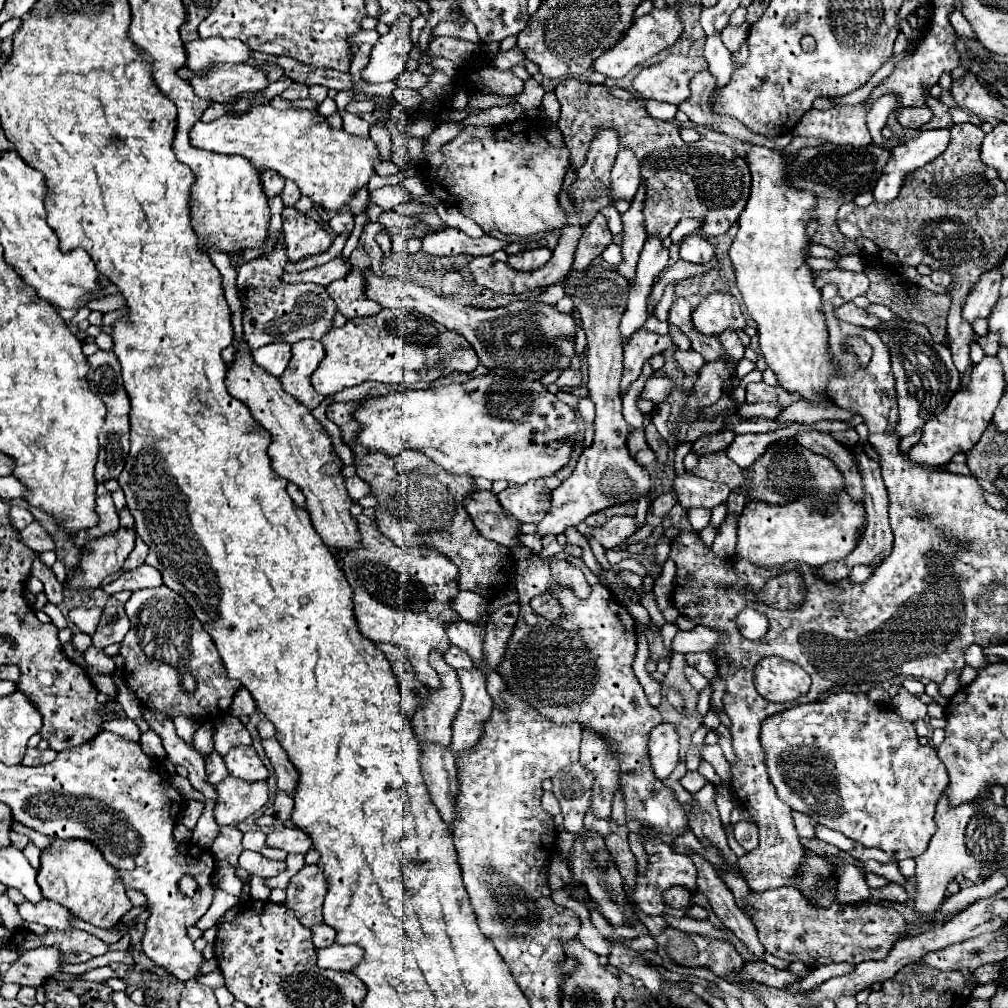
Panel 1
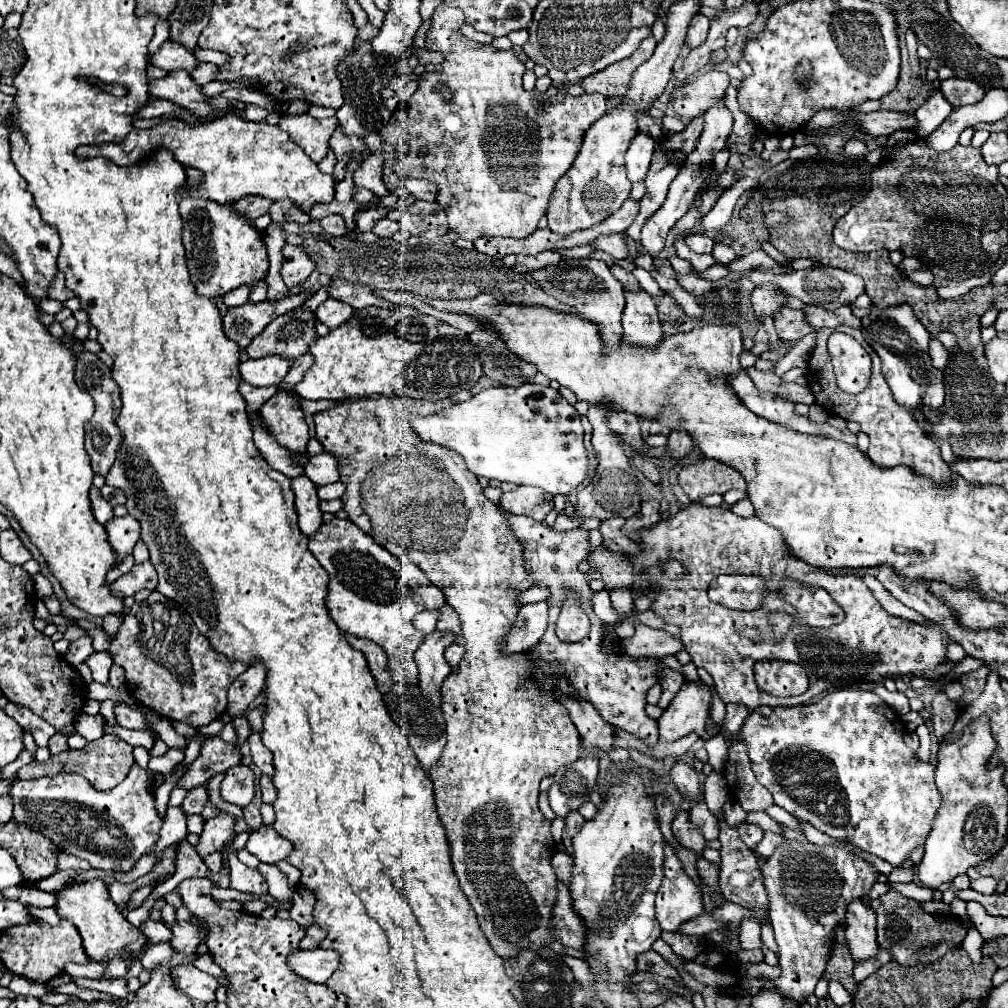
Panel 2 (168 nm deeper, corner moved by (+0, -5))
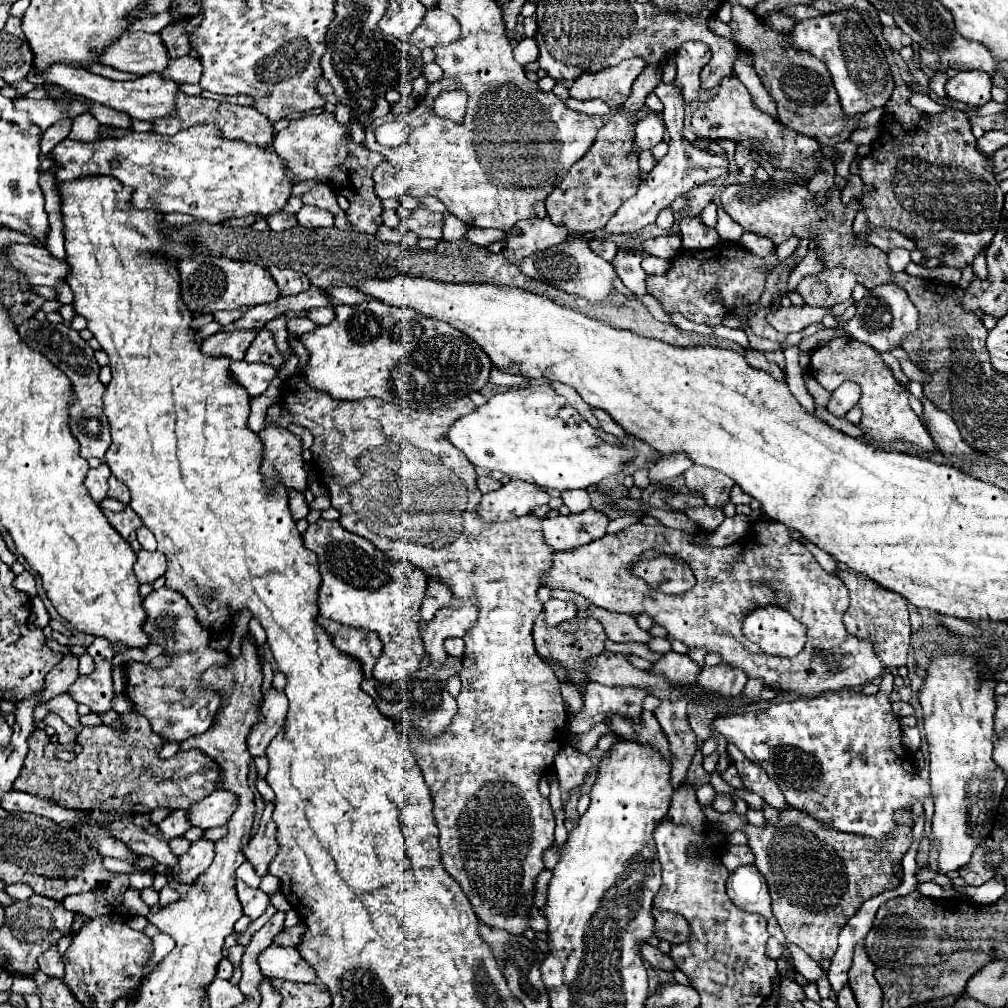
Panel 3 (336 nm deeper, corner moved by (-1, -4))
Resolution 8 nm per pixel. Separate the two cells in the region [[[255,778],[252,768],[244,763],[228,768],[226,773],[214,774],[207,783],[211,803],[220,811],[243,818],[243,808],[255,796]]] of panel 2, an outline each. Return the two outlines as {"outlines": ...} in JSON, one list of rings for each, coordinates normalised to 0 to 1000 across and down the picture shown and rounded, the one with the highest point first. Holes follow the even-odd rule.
{"outlines":[[[[242,757],[226,762],[219,777],[219,790],[238,802],[246,800],[253,790],[253,772],[250,762]]],[[[222,767],[212,768],[205,777],[205,786],[207,787],[207,793],[209,797],[213,799],[218,805],[228,806],[228,808],[232,808],[232,810],[241,812],[241,802],[229,798],[221,793],[219,790],[219,777],[222,773]]]]}

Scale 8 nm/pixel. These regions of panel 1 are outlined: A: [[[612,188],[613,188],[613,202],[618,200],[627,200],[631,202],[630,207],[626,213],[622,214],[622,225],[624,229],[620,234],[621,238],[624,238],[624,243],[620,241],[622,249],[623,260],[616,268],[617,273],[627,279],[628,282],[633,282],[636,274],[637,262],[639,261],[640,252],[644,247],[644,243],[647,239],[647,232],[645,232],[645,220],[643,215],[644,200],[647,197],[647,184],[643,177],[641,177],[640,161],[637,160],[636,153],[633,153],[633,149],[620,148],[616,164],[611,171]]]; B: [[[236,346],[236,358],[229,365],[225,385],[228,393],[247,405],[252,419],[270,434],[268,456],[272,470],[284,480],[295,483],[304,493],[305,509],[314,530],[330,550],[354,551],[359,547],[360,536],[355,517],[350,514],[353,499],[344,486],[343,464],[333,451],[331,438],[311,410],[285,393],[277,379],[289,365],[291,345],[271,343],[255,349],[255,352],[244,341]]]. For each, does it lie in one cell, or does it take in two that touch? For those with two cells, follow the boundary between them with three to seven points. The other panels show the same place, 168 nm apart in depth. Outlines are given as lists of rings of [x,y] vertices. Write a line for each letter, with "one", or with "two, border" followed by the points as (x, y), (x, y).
A: two, border (643, 180), (638, 186), (631, 202)
B: two, border (253, 352), (251, 354), (253, 362), (277, 377)

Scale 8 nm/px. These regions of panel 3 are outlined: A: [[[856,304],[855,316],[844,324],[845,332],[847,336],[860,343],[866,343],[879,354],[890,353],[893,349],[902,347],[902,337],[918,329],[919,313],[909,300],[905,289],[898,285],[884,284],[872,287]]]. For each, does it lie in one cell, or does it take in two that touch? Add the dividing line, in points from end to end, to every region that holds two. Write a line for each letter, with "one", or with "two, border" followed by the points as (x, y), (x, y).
A: one

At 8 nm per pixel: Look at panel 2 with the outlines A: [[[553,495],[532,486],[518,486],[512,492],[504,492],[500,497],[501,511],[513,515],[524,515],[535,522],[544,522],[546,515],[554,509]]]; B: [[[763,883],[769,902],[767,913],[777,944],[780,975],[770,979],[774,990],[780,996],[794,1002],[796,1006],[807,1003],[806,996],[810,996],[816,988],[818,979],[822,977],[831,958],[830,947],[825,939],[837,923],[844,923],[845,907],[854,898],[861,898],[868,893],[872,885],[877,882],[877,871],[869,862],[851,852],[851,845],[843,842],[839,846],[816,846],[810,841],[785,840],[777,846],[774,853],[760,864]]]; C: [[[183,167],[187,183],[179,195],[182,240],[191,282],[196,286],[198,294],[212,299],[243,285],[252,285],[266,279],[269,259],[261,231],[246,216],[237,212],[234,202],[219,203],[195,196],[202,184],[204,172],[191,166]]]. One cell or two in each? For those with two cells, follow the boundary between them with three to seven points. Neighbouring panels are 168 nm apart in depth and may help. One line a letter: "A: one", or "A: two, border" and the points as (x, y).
A: one
B: one
C: one

